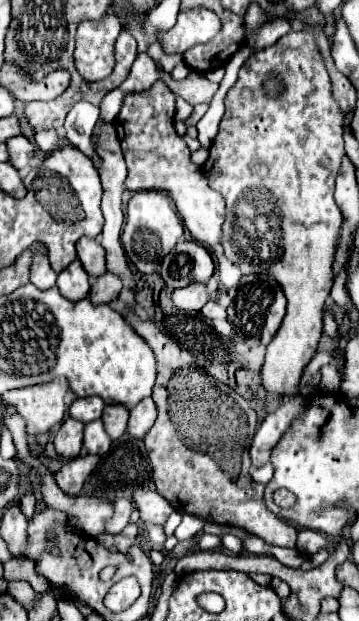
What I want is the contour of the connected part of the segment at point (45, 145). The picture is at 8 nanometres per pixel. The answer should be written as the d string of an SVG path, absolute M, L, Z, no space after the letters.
M42 129L42 131L38 131L36 135L34 135L34 139L36 139L36 145L38 145L38 149L40 151L44 151L44 153L52 153L58 145L60 145L60 141L62 141L62 133L58 131L58 129Z

